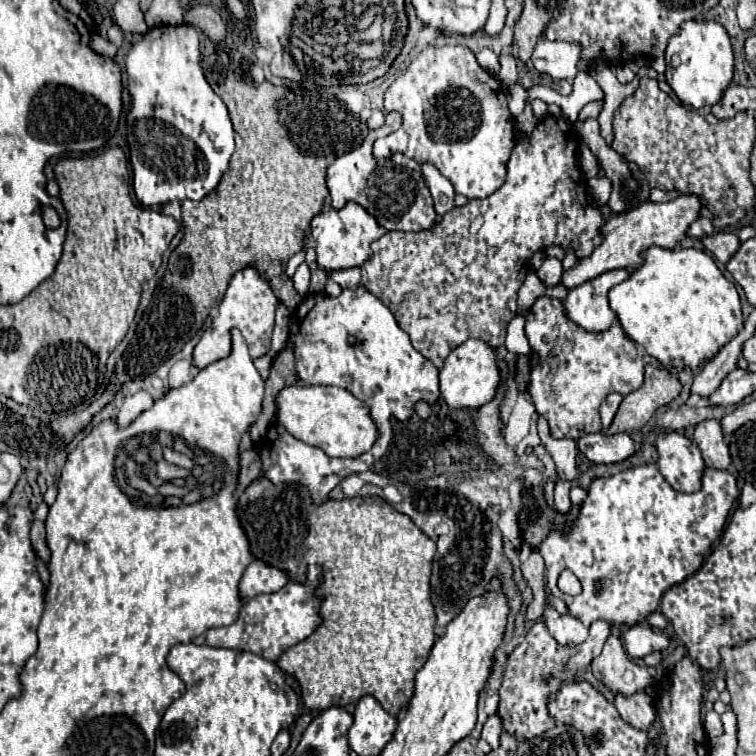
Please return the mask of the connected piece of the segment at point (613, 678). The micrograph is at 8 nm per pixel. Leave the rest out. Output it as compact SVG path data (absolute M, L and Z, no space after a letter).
M616 634L608 638L600 656L596 656L590 664L592 674L602 680L614 694L634 694L636 690L644 690L652 684L652 676L646 666L636 666L628 660L624 646Z

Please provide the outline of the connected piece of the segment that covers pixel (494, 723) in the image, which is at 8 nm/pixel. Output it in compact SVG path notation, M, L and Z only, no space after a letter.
M494 714L486 720L484 728L482 728L482 738L492 746L496 748L498 746L498 740L500 740L500 734L502 734L502 722L500 722L500 716Z

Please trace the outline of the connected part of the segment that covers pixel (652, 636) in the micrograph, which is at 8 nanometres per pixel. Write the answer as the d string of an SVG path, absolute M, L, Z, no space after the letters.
M636 624L628 628L622 634L622 640L624 640L626 652L634 658L644 658L650 652L664 650L668 646L668 638L648 624Z

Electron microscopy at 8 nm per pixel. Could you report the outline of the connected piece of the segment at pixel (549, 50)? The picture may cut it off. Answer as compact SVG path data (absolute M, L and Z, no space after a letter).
M540 40L532 54L532 64L538 72L552 76L554 80L572 82L576 76L576 62L580 58L580 46L568 42Z

